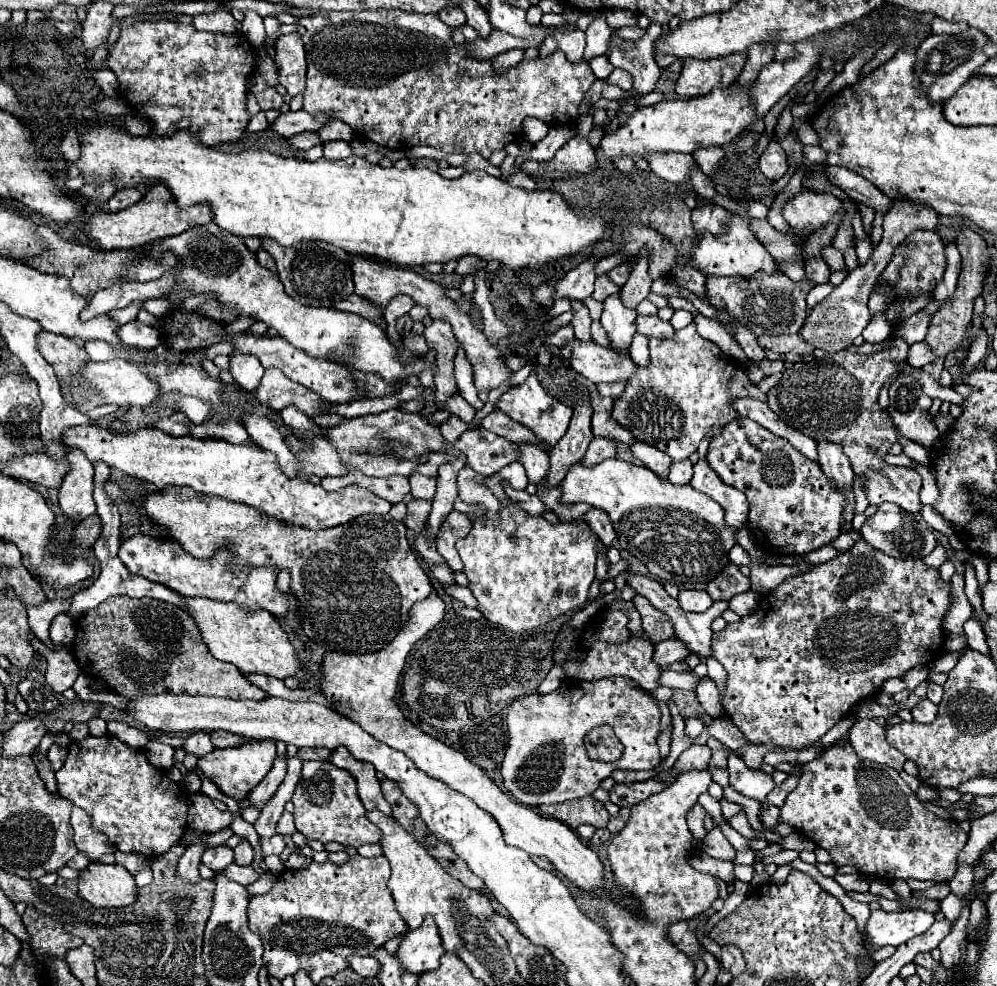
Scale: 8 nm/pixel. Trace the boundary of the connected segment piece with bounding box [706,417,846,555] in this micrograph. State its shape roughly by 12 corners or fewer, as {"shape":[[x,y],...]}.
{"shape":[[738,417],[706,459],[748,497],[766,555],[840,535],[846,497],[756,421]]}

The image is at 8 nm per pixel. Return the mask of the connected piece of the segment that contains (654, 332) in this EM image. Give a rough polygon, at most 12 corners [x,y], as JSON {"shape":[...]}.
{"shape":[[636,317],[638,333],[672,337],[674,329],[660,317]]}

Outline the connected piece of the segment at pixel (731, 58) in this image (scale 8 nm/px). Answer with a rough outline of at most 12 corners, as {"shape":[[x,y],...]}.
{"shape":[[746,53],[686,59],[674,91],[682,99],[730,87]]}

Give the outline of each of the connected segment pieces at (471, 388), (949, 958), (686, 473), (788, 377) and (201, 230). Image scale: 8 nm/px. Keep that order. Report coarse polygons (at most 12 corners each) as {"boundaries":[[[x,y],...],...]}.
{"boundaries":[[[462,347],[456,353],[458,391],[476,411],[484,407]],[[970,905],[962,909],[954,929],[938,945],[942,965],[952,969],[960,961],[966,941]],[[672,461],[670,483],[692,479],[692,461]],[[908,343],[794,363],[770,409],[844,447],[870,505],[920,515],[922,477],[886,465],[896,441],[880,389]],[[216,223],[150,245],[180,263],[98,291],[82,321],[170,297],[234,303],[312,357],[396,383],[436,369],[372,321],[288,297]]]}

